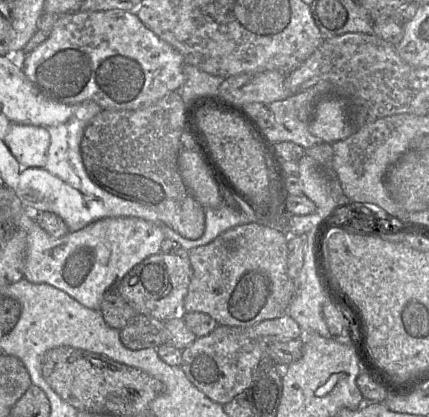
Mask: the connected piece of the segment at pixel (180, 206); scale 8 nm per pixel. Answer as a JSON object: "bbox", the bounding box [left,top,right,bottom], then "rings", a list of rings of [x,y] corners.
{"bbox":[80,91,205,240],"rings":[[[173,91],[141,109],[103,109],[85,128],[80,148],[85,169],[96,185],[142,203],[181,236],[194,240],[205,231],[205,209],[185,185],[178,167],[180,138],[186,130],[190,132],[186,106],[179,92]]]}

